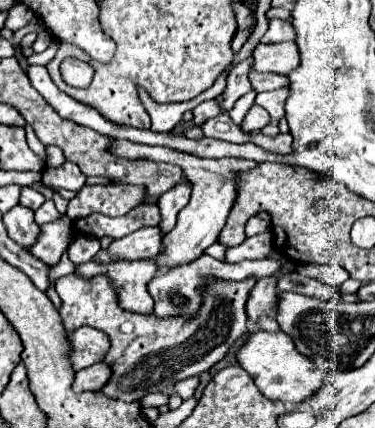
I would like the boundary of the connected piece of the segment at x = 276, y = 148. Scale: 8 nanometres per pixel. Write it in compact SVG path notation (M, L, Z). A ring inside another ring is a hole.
M257 133L257 135L251 135L251 141L269 153L277 153L277 155L291 155L293 153L289 133L287 135L279 133L277 137L265 137L265 135Z

